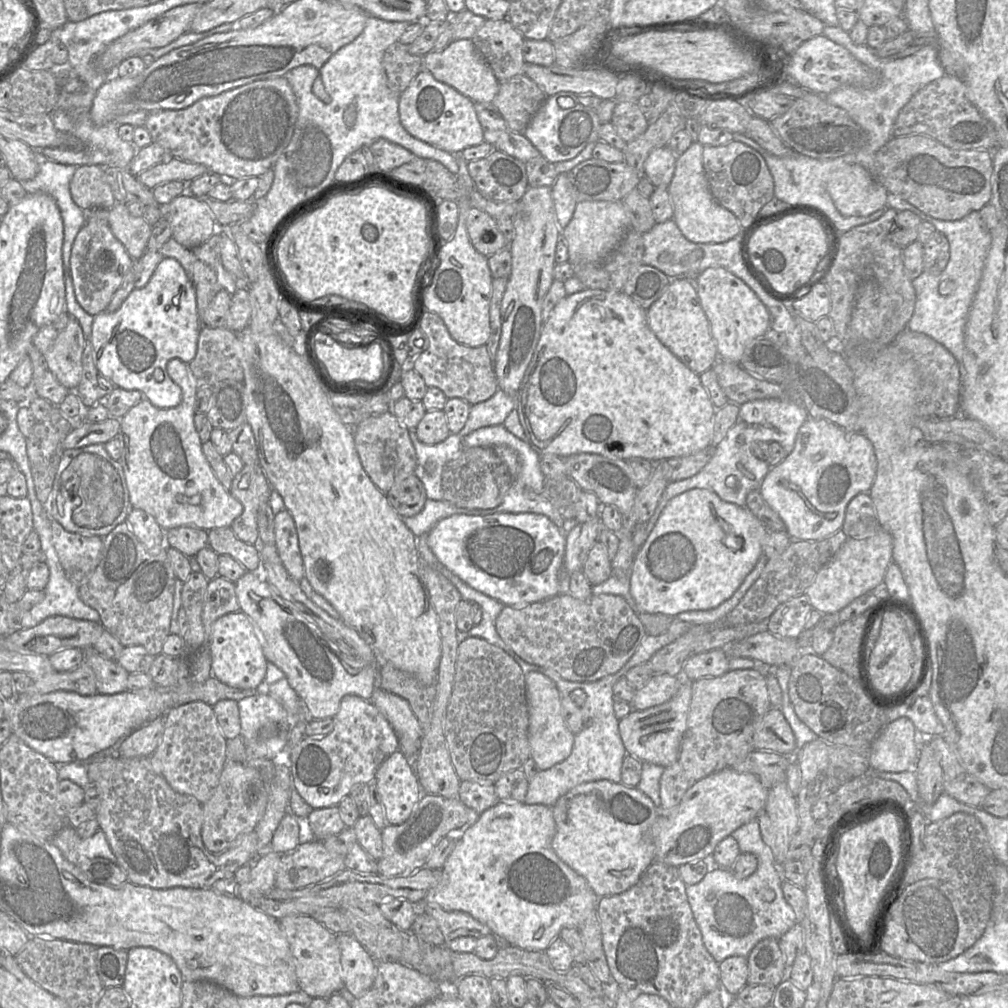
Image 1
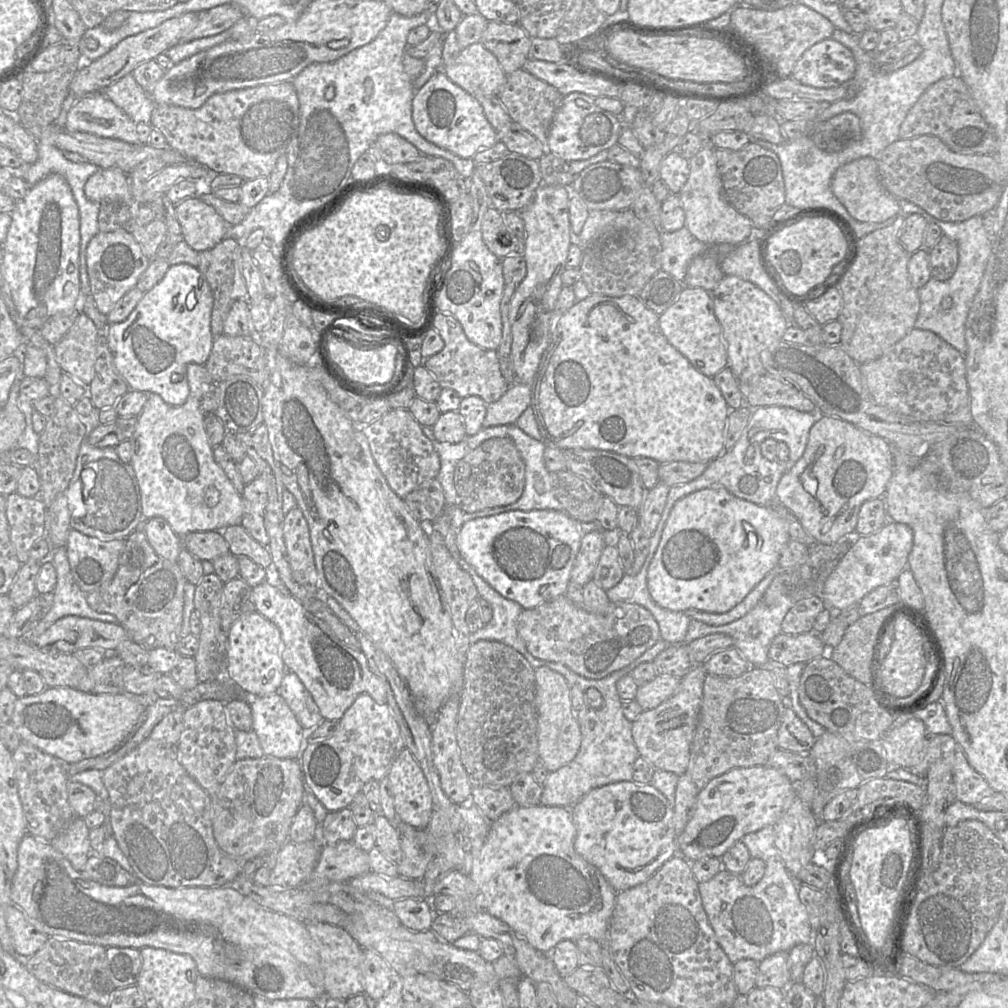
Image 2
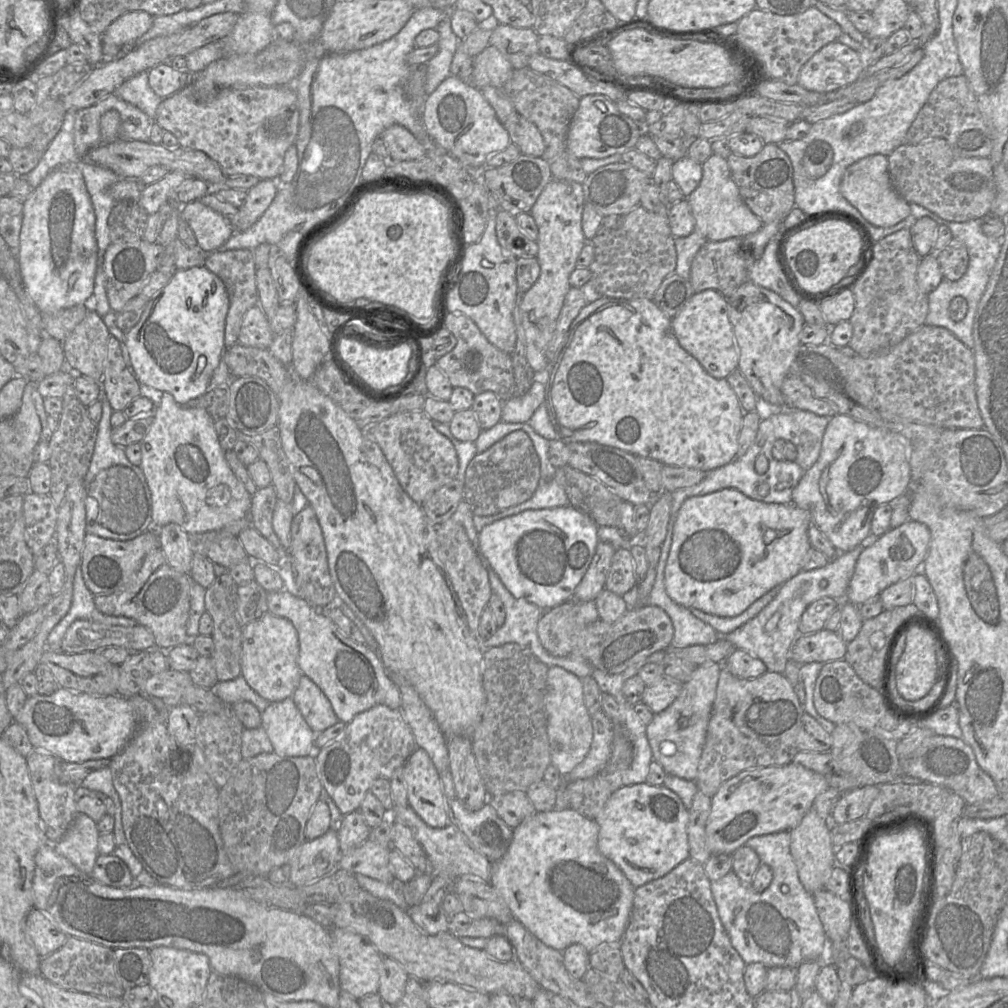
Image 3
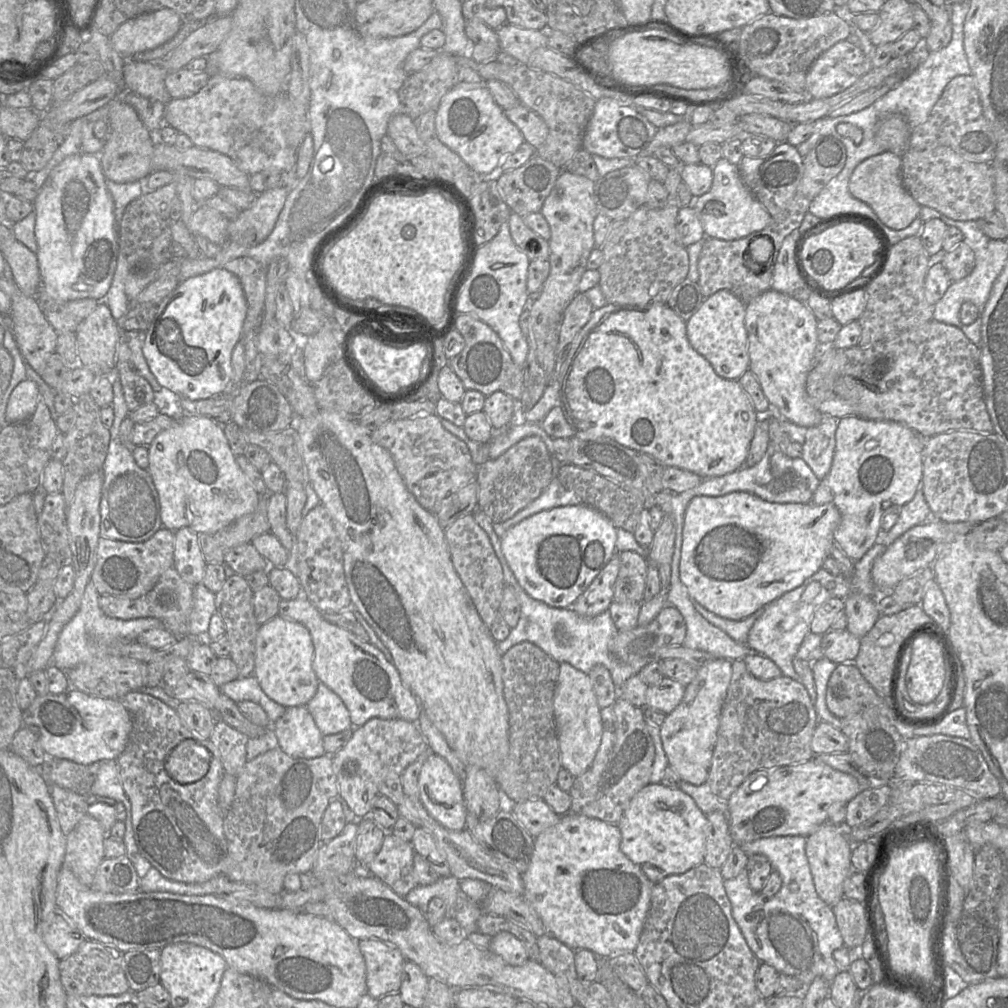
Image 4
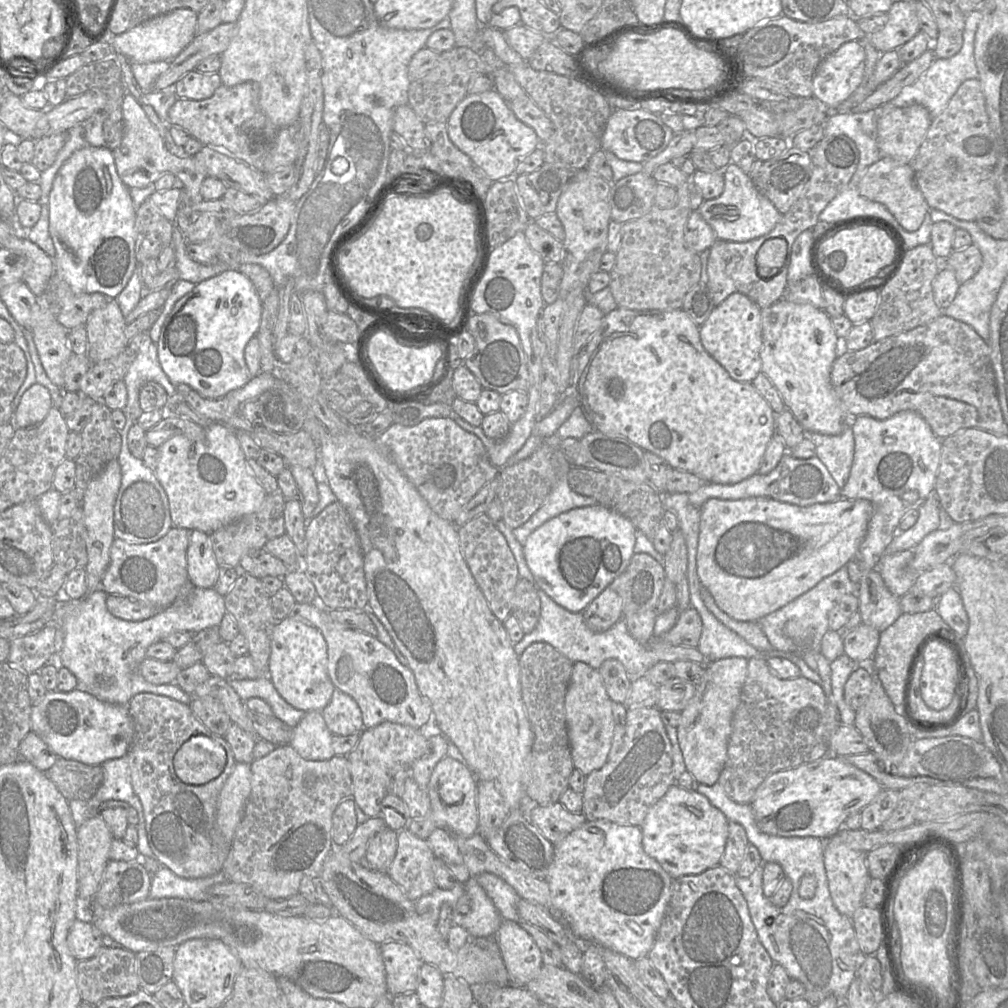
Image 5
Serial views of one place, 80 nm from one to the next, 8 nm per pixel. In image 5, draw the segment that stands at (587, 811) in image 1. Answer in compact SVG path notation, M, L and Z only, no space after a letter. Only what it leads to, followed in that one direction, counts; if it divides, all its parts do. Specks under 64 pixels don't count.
M672 786L648 811L643 824L642 846L674 879L696 875L719 866L728 839L729 821L702 794Z

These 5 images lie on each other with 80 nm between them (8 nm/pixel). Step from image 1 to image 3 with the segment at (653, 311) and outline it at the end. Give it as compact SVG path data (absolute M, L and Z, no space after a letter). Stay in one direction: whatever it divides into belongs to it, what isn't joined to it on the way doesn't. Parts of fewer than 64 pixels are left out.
M715 290L695 293L686 306L671 318L672 331L680 346L713 378L726 379L737 370L739 349L728 315L727 297Z

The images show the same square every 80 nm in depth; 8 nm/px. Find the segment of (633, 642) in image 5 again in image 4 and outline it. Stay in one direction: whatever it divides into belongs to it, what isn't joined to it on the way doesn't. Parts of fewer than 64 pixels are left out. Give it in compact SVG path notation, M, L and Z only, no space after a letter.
M482 519L482 528L490 537L495 551L502 563L504 582L506 587L510 587L520 604L520 617L515 627L511 628L505 640L497 642L500 654L505 653L510 647L521 642L533 643L555 661L568 663L574 668L589 674L598 665L604 665L611 673L615 686L620 690L630 677L640 672L647 664L646 659L639 659L630 664L618 661L612 654L612 642L618 633L618 628L614 624L608 611L596 617L586 618L580 616L571 608L556 608L531 598L518 584L513 572L507 565L500 551L501 532L495 531L495 526L503 522L493 522L490 519Z

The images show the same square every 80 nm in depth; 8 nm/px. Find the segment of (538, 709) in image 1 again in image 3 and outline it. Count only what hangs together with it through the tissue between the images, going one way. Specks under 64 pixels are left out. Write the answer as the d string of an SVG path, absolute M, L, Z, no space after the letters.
M549 667L544 706L551 755L550 766L562 775L567 775L584 760L593 740L592 715L584 703L582 679L562 667Z

